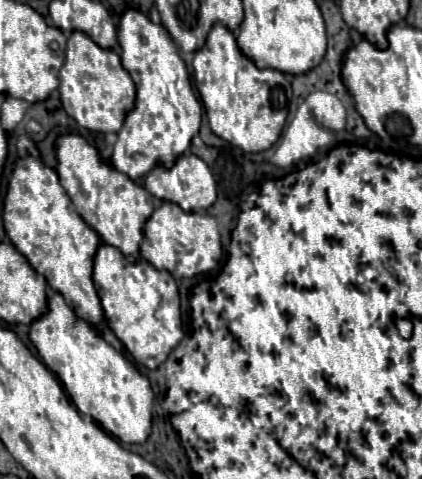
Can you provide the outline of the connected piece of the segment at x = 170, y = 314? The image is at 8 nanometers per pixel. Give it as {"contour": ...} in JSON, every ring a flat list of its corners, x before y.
{"contour":[[102,243,94,257,93,280,102,301,106,325,124,343,128,353,144,367,160,367,182,341,178,285,168,271,156,271,150,263,128,263,115,247]]}

